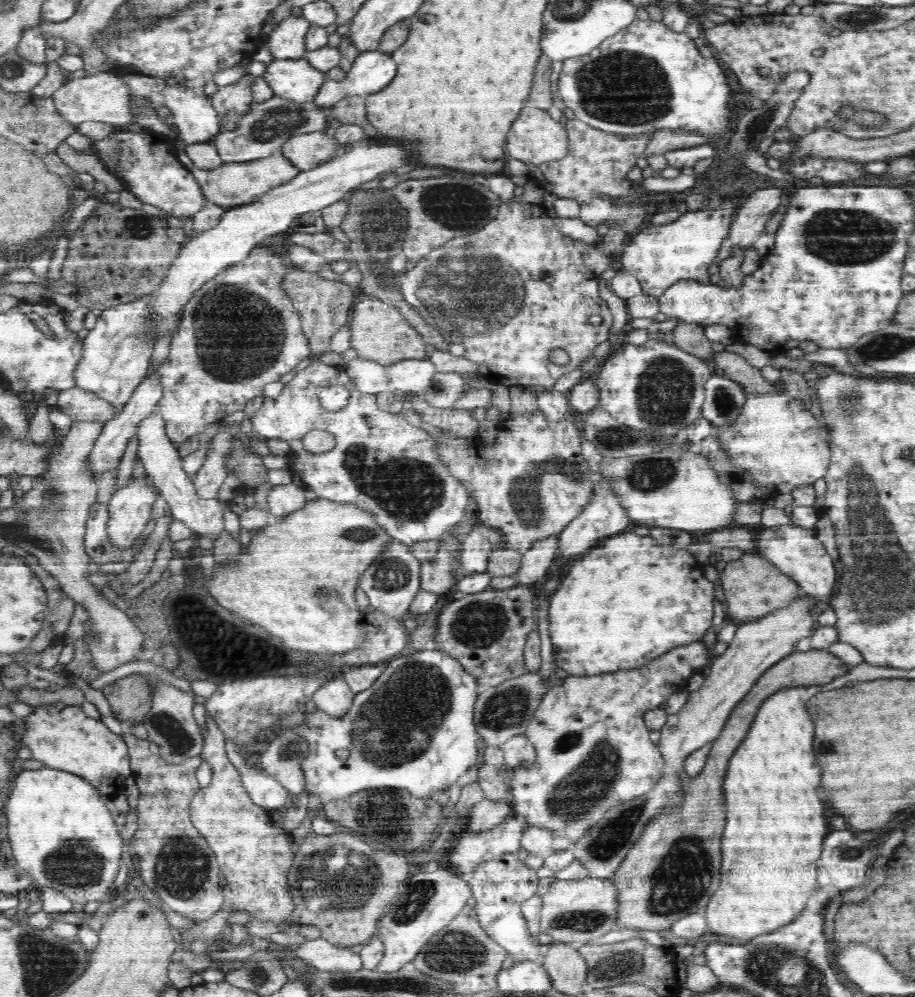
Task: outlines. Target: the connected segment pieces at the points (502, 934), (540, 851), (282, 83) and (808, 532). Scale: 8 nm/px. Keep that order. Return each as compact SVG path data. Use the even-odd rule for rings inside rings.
M518 852L505 853L484 864L478 864L476 872L472 872L465 878L477 902L474 907L476 919L488 933L488 937L500 945L514 960L513 964L524 962L524 960L534 962L540 956L540 950L538 950L540 944L532 942L531 936L537 939L536 935L530 932L521 911L521 904L536 894L539 878L536 871L527 868L524 860L518 859L517 854Z
M538 827L526 828L520 845L530 855L540 855L543 858L556 851L572 849L573 846L568 839L556 835L552 830Z
M302 58L274 59L262 77L276 96L294 103L311 103L328 76Z
M796 525L775 527L762 526L756 536L755 552L769 560L786 576L799 584L803 594L813 601L828 603L837 588L837 572L833 558L828 554L825 546L816 538L813 529L802 528Z

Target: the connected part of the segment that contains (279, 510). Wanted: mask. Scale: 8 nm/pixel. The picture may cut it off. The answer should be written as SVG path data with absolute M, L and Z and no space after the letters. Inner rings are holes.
M294 483L274 486L267 494L268 511L272 514L272 518L281 519L300 510L308 502L304 488Z

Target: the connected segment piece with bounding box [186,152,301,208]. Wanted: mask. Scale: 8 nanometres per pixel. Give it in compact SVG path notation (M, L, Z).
M276 153L268 158L240 163L223 163L218 168L206 170L196 167L192 162L186 162L186 167L196 177L206 201L223 207L232 208L238 205L252 203L260 194L266 194L273 188L292 180L301 171L282 153Z

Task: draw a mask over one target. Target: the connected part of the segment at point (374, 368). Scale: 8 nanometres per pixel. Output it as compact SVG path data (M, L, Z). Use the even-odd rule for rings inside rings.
M355 360L345 363L345 372L352 379L359 392L368 395L377 395L387 390L390 377L386 373L386 367L372 360Z

